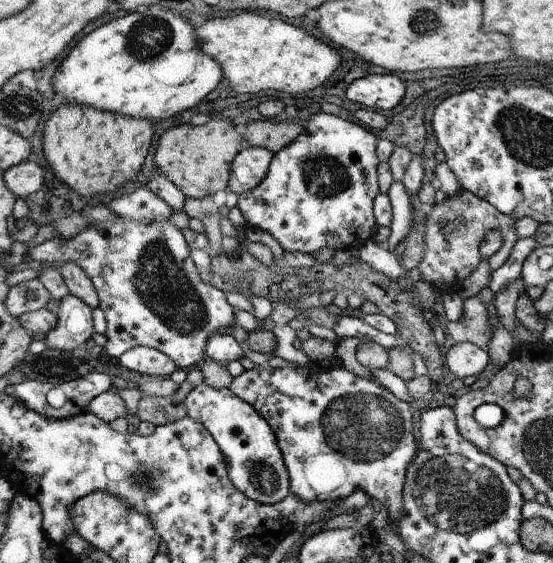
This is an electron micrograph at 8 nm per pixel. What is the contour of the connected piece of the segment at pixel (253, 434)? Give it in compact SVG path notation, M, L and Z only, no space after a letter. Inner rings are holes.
M201 383L193 388L184 401L187 416L202 423L206 430L218 443L222 454L225 456L227 473L231 483L248 498L258 501L263 505L273 505L284 500L289 495L289 474L284 464L284 459L278 446L276 435L270 425L262 418L253 406L238 398L228 388L214 388L213 386Z

